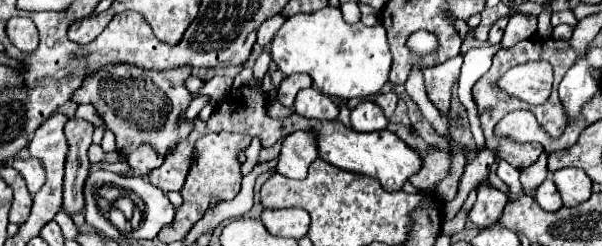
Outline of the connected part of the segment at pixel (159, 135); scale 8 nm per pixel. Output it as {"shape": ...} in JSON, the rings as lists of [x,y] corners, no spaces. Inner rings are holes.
{"shape":[[[117,65],[85,79],[83,87],[77,89],[71,99],[75,103],[91,103],[97,109],[107,127],[115,133],[119,153],[135,151],[141,143],[153,143],[153,147],[165,157],[165,153],[173,151],[173,147],[193,131],[193,119],[183,117],[191,103],[191,93],[185,87],[189,77],[189,67],[145,71],[139,67]]]}

